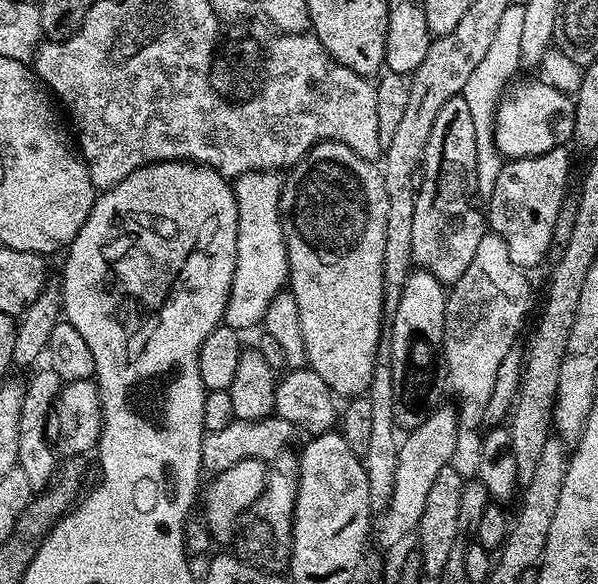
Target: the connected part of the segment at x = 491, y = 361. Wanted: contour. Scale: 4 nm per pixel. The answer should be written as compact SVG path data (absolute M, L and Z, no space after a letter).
M487 231L484 232L481 243L477 243L477 251L473 254L465 275L461 275L461 279L450 286L443 328L443 364L447 366L445 385L449 393L459 400L457 412L460 426L464 430L484 424L483 412L489 403L489 395L493 395L493 383L497 379L501 359L505 359L505 355L509 355L509 351L516 346L515 339L531 309L531 285L527 282L527 277L524 270L517 268L507 258L507 248L501 235Z

